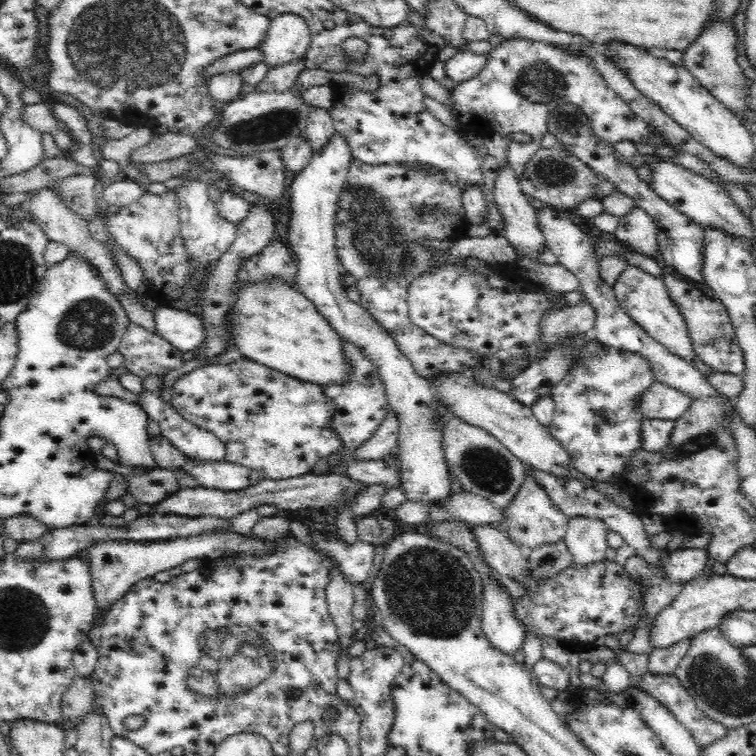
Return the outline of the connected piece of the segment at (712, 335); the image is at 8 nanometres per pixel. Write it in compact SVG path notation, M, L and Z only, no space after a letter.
M665 270L662 279L670 298L688 325L688 335L702 362L708 364L716 372L742 376L746 368L744 351L740 347L733 324L722 302L670 270Z

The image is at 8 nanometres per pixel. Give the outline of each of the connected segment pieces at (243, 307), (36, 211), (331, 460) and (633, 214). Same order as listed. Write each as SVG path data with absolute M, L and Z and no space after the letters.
M275 278L244 286L233 296L232 317L239 351L256 364L319 387L342 386L352 376L352 361L344 357L343 340L296 287L291 289Z
M48 188L30 191L23 203L27 206L27 212L33 216L33 220L40 225L49 240L68 246L68 249L75 252L78 257L84 257L86 261L94 265L94 269L106 279L110 291L116 295L116 298L124 288L128 289L122 277L115 272L113 262L108 258L108 251L102 244L90 237L88 223L84 222L75 212L72 212L55 192Z
M389 410L384 422L373 432L373 435L360 444L358 448L343 448L339 453L332 454L324 460L320 460L316 466L310 467L307 474L329 476L333 474L333 468L347 466L352 463L362 463L371 461L388 461L397 453L398 427L397 420L393 412Z
M635 206L628 214L621 216L614 233L615 238L625 242L634 253L657 259L656 227L652 217L644 209Z

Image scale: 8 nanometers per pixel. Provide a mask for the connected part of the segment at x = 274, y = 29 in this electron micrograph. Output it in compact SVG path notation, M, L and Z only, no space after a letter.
M292 14L274 18L269 22L266 36L257 47L261 63L269 69L306 60L311 46L311 35L304 19Z

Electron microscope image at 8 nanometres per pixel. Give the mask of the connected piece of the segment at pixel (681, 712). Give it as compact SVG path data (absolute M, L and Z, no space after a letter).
M644 672L634 682L649 695L658 699L676 719L688 730L699 747L722 740L727 729L697 707L696 701L688 694L684 685L674 673Z

